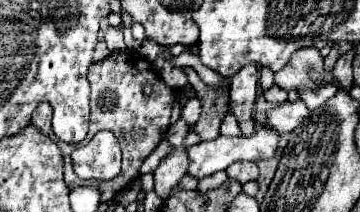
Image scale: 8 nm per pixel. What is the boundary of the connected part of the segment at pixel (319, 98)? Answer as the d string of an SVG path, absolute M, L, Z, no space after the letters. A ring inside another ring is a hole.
M328 84L328 86L320 86L318 90L304 90L304 92L298 90L298 96L306 106L310 106L310 110L316 110L320 104L326 104L336 90L338 90L336 86Z

